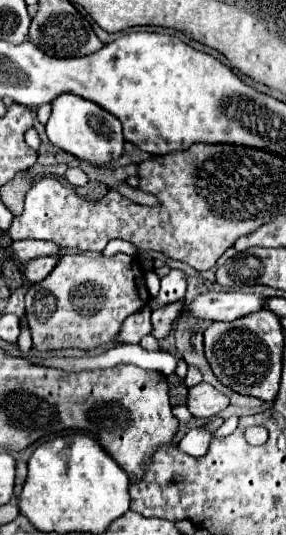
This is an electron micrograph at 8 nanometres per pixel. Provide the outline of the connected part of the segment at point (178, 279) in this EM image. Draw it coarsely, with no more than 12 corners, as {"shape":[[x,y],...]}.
{"shape":[[181,270],[161,278],[161,290],[149,308],[167,306],[185,298],[187,282]]}

